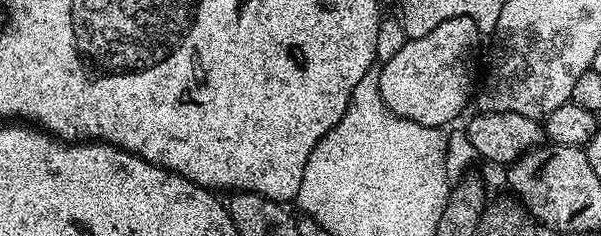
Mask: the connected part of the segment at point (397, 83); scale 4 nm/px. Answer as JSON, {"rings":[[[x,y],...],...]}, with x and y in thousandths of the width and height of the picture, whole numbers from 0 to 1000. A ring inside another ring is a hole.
{"rings":[[[777,68],[749,76],[696,165],[674,182],[631,284],[632,398],[654,479],[699,530],[739,542],[785,415],[785,322],[795,271],[802,140]]]}

